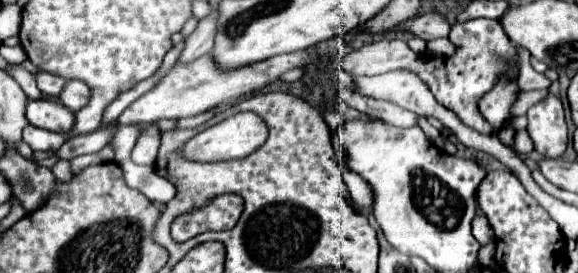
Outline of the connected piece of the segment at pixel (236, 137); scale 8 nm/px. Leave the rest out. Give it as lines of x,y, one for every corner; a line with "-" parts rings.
238,112
238,114
222,120
220,124
216,124
216,126
212,126
208,130
202,130
194,138
190,138
180,148
180,154
182,154
182,158
194,160
194,162
238,160
238,158
246,158
248,154
258,150
266,142
266,138
268,138
268,126
258,114
254,114
254,112

